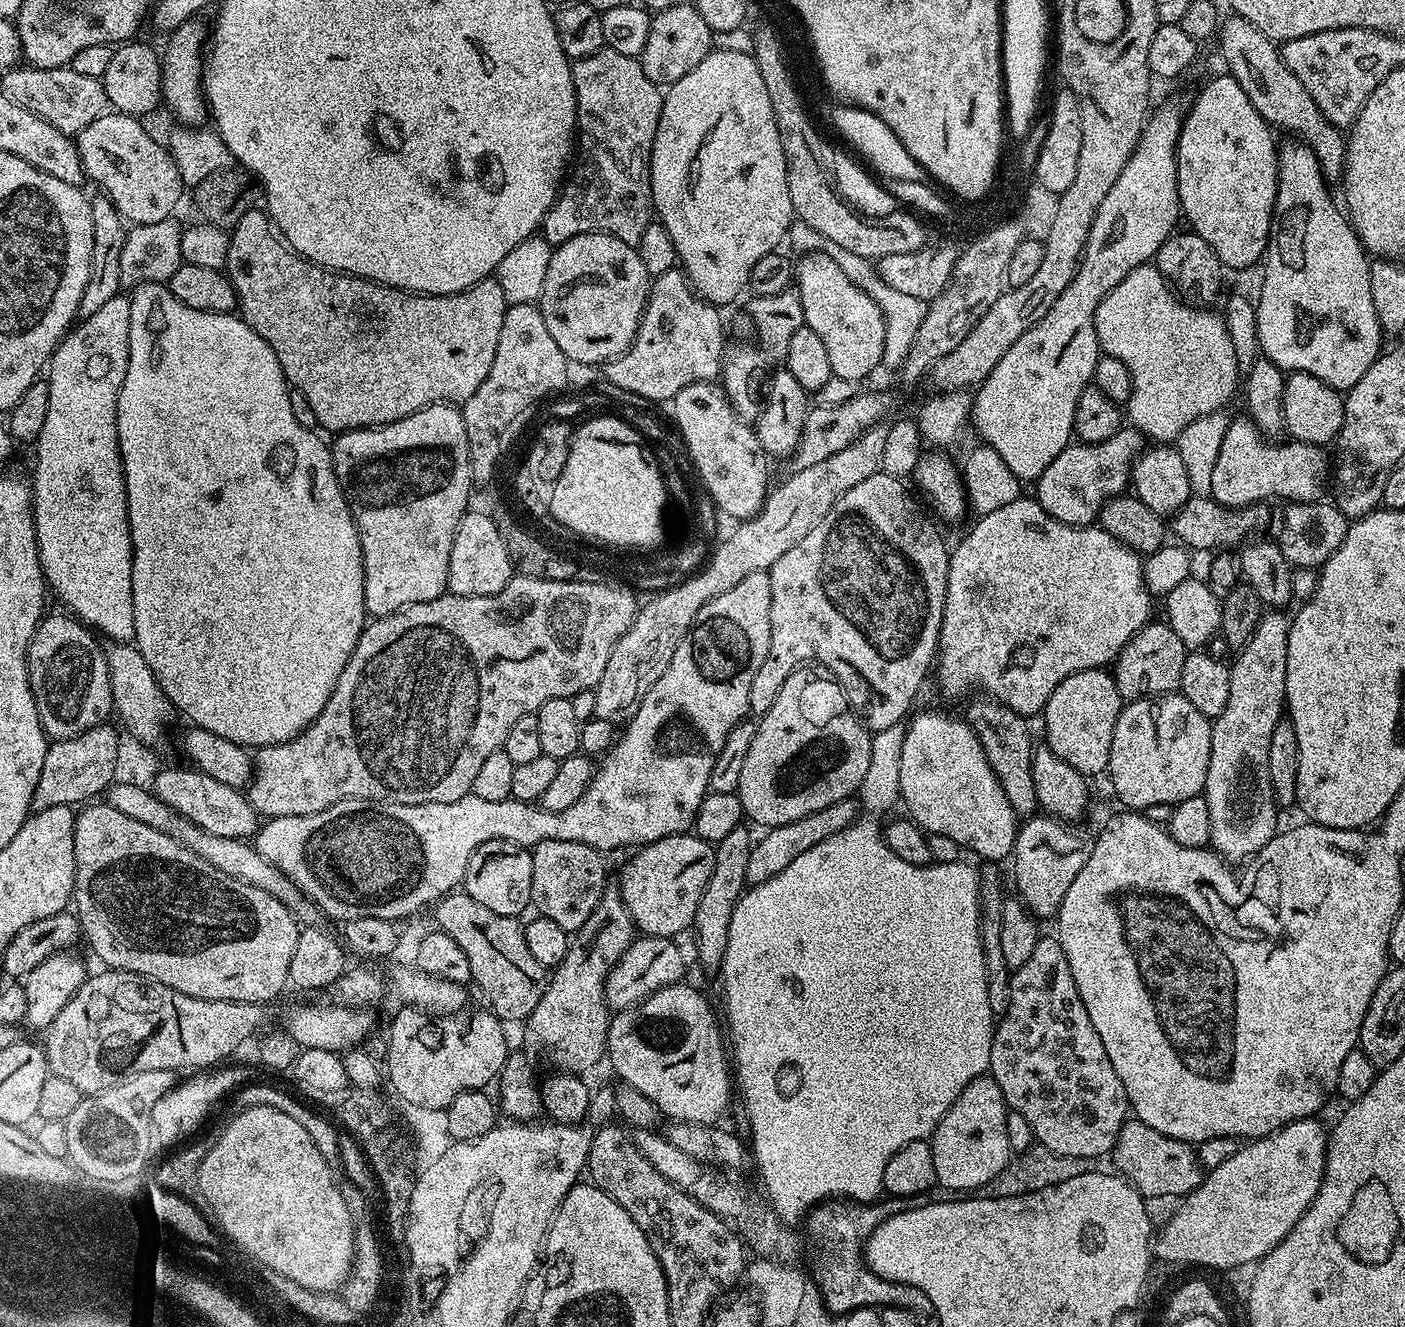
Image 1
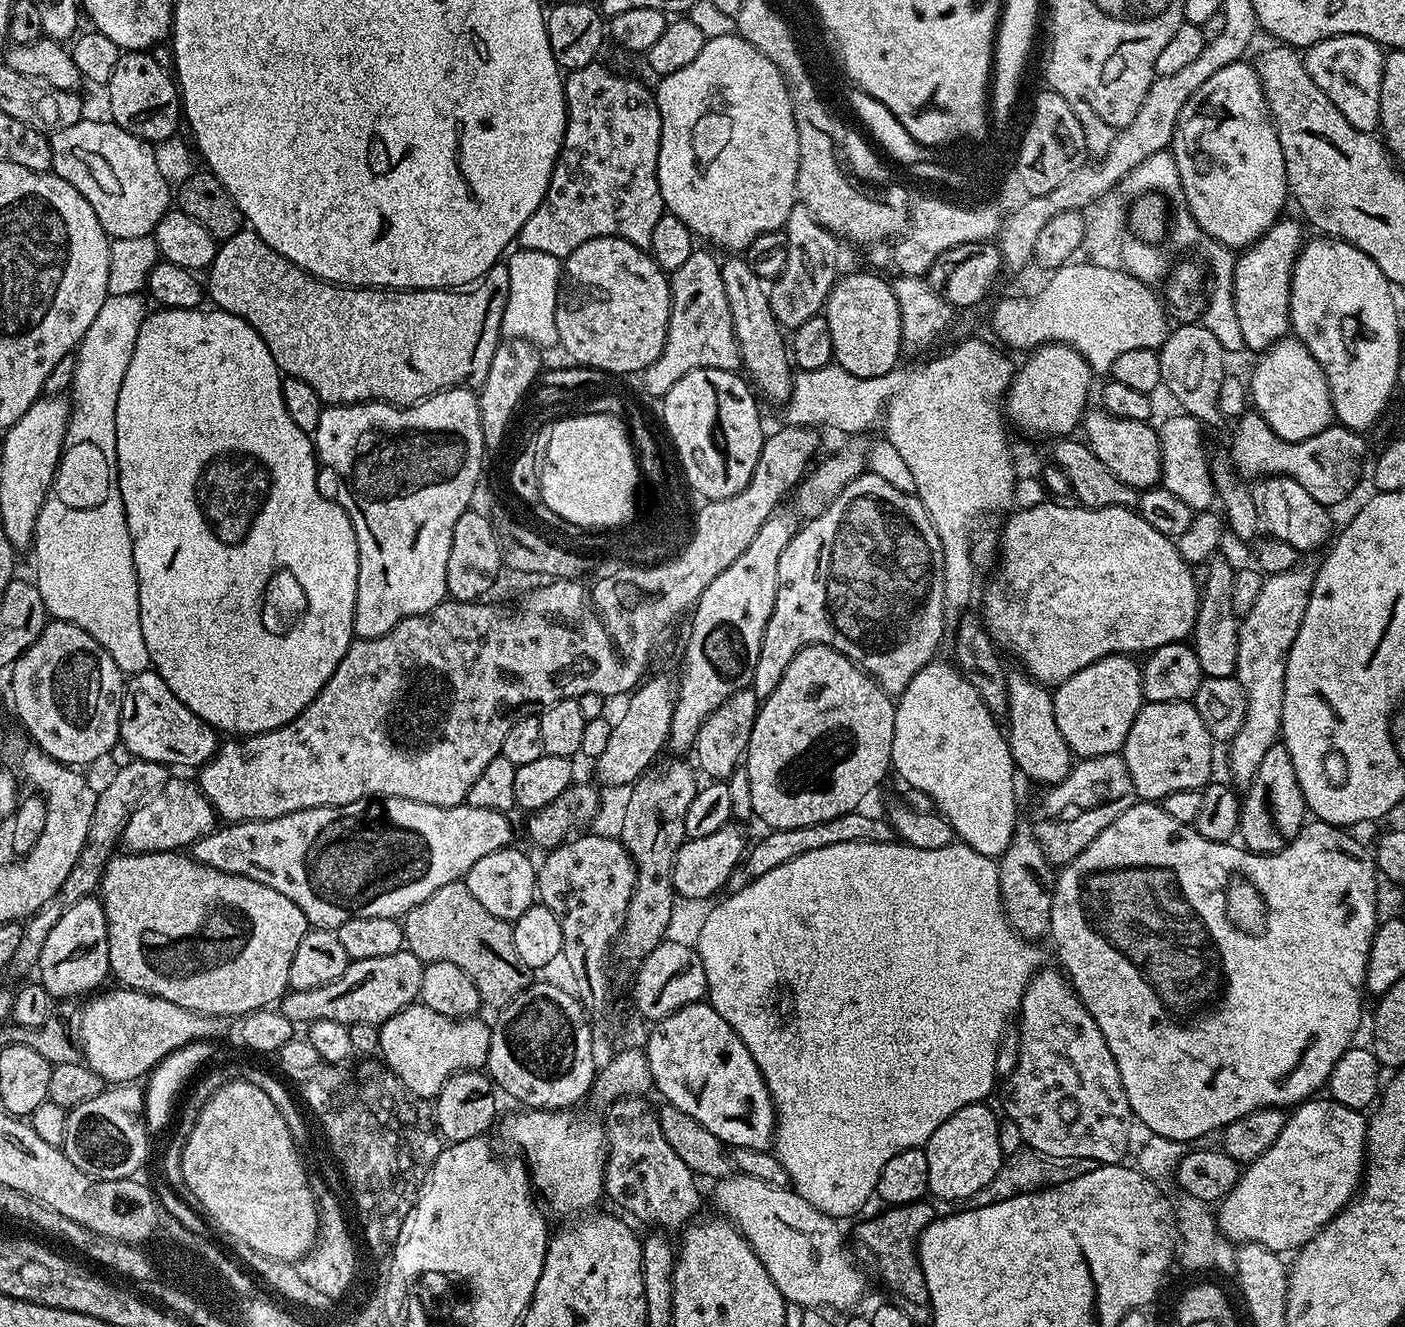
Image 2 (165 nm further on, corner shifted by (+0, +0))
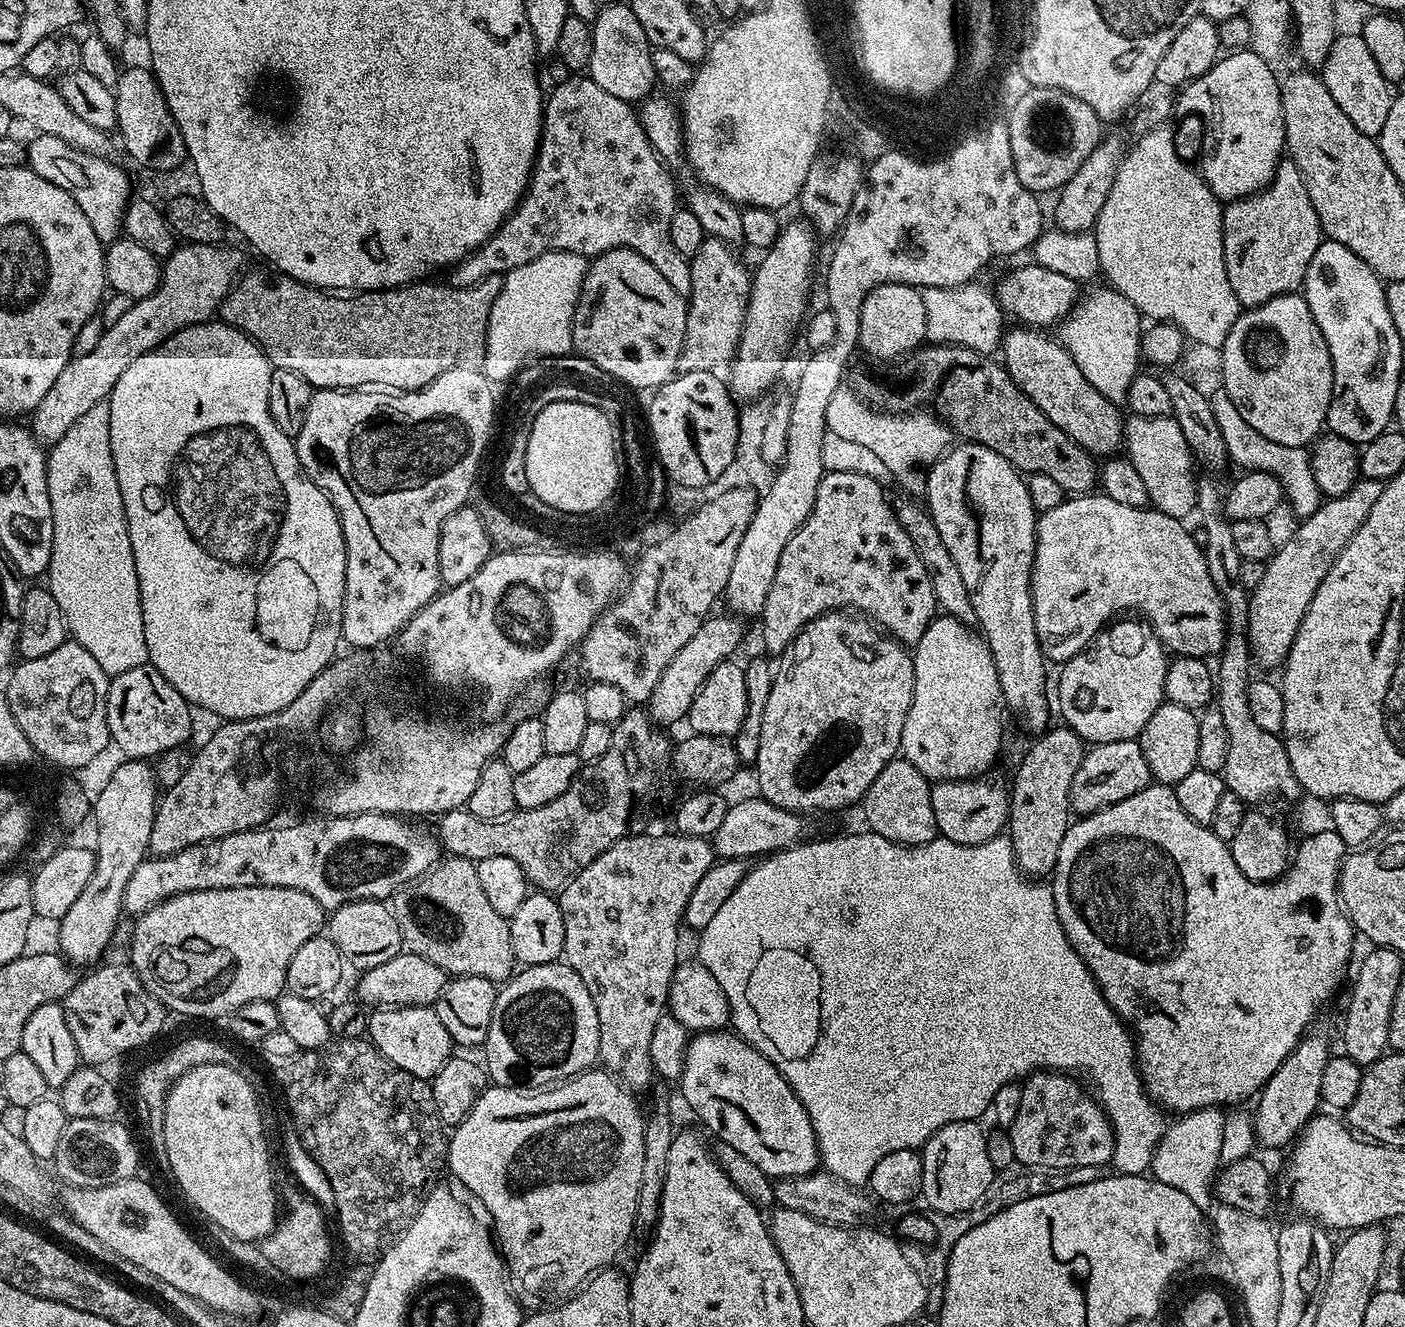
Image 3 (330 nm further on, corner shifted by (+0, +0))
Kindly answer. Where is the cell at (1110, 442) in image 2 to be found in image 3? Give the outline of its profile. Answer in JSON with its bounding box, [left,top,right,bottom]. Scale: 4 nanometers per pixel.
[1002,326,1126,458]

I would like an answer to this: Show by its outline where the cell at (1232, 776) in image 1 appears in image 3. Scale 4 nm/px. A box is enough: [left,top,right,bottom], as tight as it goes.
[1248,479,1384,669]

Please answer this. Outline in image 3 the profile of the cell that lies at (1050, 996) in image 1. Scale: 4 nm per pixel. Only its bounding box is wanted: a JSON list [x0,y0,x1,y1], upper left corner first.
[1007,1070,1116,1168]

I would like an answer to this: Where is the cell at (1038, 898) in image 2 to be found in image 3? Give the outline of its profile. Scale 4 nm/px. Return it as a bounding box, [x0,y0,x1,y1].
[1006,727,1086,878]

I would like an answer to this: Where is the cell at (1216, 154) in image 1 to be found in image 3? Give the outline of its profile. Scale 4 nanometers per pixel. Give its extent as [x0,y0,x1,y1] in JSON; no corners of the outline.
[1179,50,1285,202]

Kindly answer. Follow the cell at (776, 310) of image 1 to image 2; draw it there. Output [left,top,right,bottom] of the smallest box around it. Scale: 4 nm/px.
[768,202,838,330]

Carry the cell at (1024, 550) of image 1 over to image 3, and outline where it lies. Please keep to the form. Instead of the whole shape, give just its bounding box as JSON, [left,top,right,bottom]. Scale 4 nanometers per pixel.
[1032,494,1226,666]

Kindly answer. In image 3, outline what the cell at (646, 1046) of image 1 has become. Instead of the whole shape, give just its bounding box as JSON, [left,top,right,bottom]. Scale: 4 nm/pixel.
[678,1031,820,1176]

